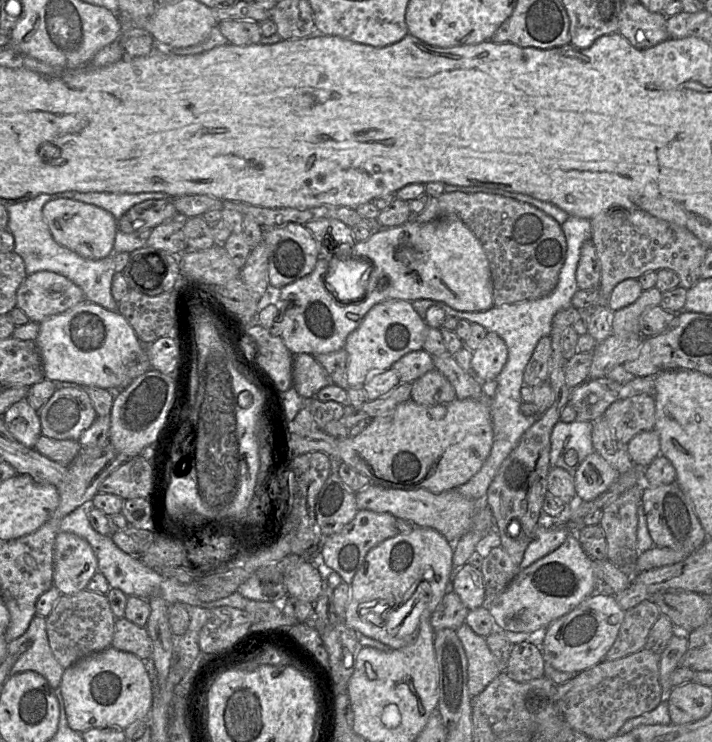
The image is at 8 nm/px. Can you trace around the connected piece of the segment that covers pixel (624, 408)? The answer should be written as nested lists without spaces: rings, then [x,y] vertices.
[[[637,394],[613,402],[603,417],[618,441],[627,445],[638,433],[655,425],[655,400],[650,394]]]

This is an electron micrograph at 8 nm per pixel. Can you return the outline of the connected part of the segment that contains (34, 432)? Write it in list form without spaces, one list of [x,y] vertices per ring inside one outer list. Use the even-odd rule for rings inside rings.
[[[22,399],[12,404],[2,416],[13,437],[28,448],[34,448],[41,433],[41,422],[38,412],[28,401]]]

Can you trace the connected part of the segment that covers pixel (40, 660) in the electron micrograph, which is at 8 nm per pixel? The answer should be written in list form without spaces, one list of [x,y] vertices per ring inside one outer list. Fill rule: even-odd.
[[[35,615],[26,632],[8,642],[8,654],[17,653],[24,643],[27,645],[27,650],[14,663],[10,675],[34,671],[45,678],[50,688],[58,688],[65,669],[57,662],[49,646],[46,618]]]

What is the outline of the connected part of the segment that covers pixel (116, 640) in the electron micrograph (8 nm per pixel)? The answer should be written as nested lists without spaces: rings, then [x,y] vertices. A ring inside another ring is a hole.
[[[124,617],[116,620],[112,647],[132,653],[141,660],[148,660],[152,655],[152,642],[146,628]]]

